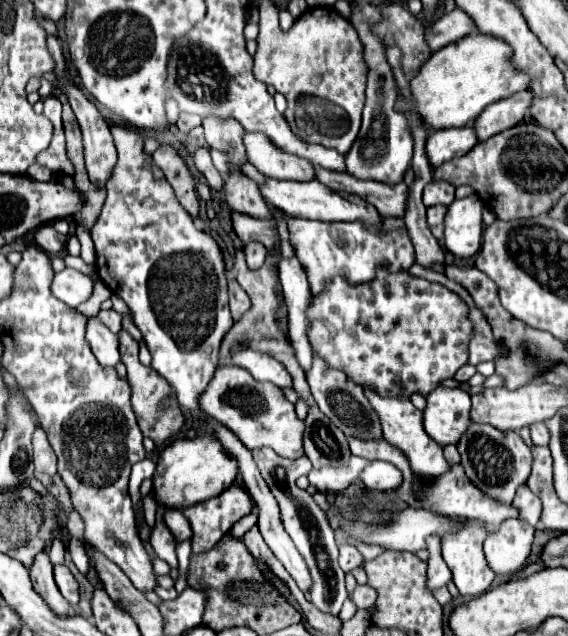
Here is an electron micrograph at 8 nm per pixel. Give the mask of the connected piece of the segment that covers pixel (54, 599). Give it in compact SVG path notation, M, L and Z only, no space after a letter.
M48 548L42 550L36 558L34 558L34 564L30 568L30 578L34 582L34 588L36 592L46 600L46 604L60 616L66 616L72 612L70 604L60 596L60 590L56 588L56 582L54 582L54 566L50 562L50 556L48 556Z

